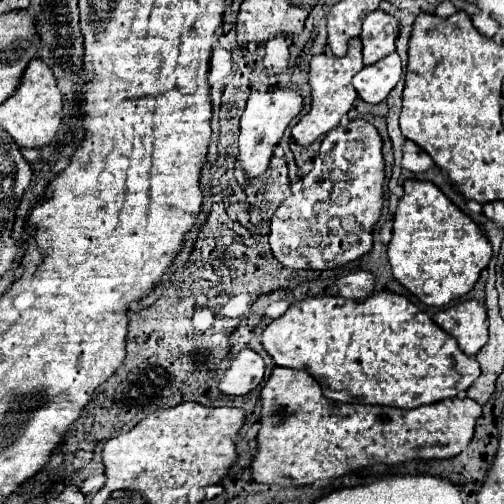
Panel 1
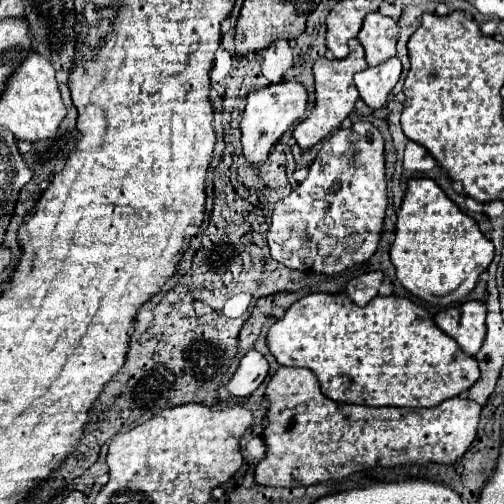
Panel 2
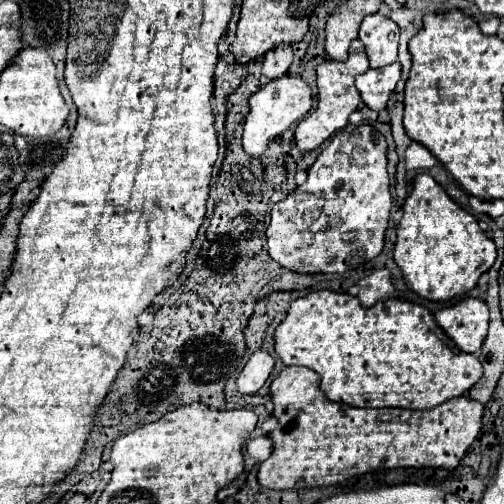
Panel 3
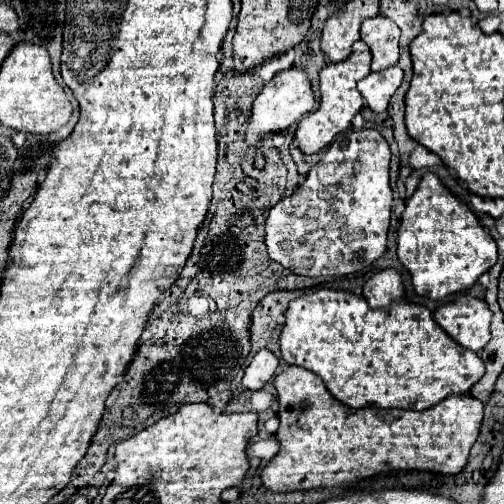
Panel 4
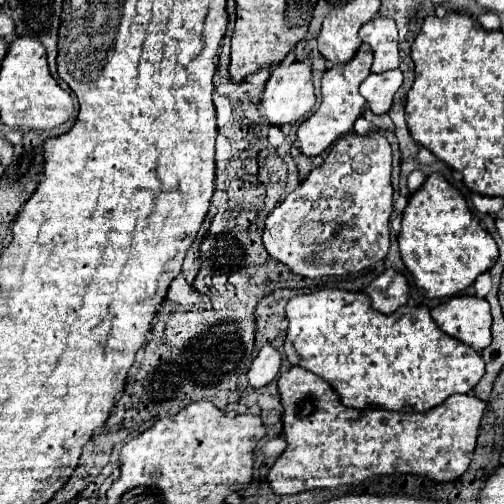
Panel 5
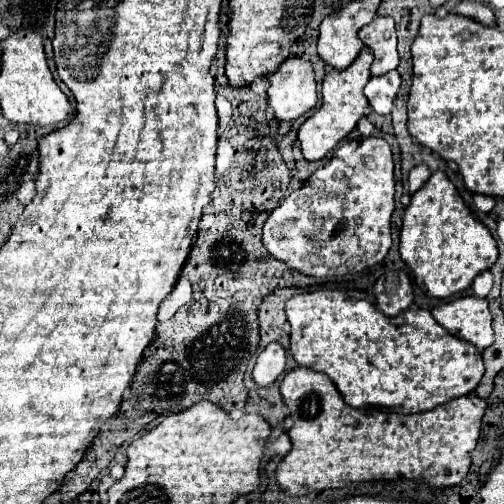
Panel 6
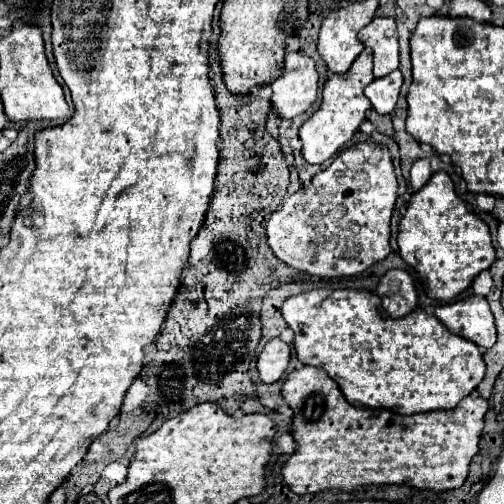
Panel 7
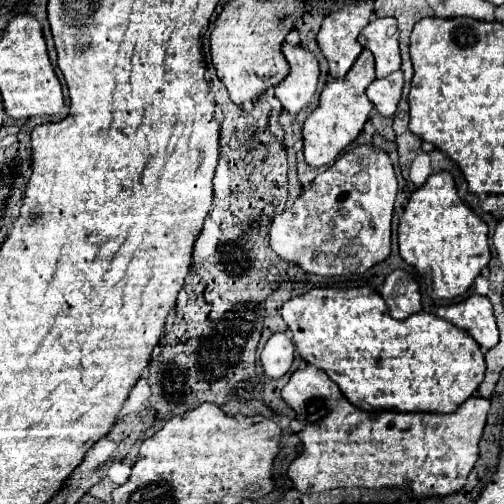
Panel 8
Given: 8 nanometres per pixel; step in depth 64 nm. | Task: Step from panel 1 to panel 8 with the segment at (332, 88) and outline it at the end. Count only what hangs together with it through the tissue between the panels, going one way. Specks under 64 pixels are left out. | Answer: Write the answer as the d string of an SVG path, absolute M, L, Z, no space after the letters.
M362 50L362 54L352 64L350 72L340 80L330 80L322 94L318 108L306 118L302 128L302 140L304 140L304 160L310 166L326 166L330 164L356 136L362 132L364 122L368 120L372 112L372 102L366 98L364 90L370 82L374 82L374 56L368 50Z

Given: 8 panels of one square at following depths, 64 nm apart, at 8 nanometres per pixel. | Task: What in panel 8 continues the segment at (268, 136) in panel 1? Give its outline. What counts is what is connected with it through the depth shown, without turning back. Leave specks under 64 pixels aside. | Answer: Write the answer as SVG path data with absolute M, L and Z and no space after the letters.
M286 42L282 46L282 52L290 64L290 74L280 84L276 84L274 92L286 112L298 114L310 104L310 100L316 94L316 84L320 74L318 62L308 50L300 46L292 48Z

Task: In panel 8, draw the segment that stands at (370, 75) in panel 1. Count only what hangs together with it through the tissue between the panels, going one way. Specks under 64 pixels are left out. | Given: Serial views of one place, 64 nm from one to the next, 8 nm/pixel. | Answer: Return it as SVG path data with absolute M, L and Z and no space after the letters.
M398 70L398 72L392 72L392 76L374 80L366 88L366 96L382 116L392 116L402 96L402 86L404 86L404 80L402 80L402 72Z

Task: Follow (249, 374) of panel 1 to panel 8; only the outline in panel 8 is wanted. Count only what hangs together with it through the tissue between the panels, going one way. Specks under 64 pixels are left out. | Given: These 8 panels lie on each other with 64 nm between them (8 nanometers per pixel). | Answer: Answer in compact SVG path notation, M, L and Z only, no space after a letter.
M274 334L262 354L260 354L260 360L262 360L262 368L264 368L264 374L268 378L280 378L284 376L290 366L292 366L292 360L294 360L294 344L292 340L288 340L284 334Z

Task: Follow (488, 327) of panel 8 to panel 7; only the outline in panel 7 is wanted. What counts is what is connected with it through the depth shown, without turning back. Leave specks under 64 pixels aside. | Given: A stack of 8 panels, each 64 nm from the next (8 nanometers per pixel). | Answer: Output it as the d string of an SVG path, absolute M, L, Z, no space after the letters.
M470 296L452 304L442 304L434 310L434 316L452 334L468 338L482 350L488 350L496 342L494 318L488 300L482 296Z

